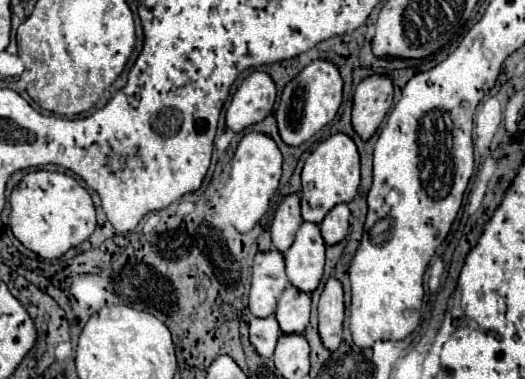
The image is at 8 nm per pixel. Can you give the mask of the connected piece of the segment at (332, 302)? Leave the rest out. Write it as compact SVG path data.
M329 277L319 301L319 335L329 351L335 351L341 343L343 311L343 287L335 277Z

